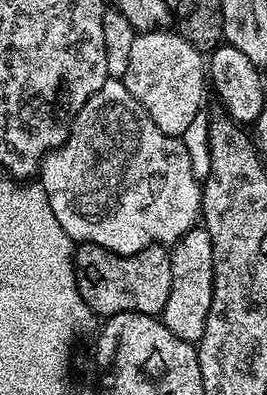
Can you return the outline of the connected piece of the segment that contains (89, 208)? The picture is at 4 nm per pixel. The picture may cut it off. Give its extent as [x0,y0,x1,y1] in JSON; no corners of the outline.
[38,79,202,257]

